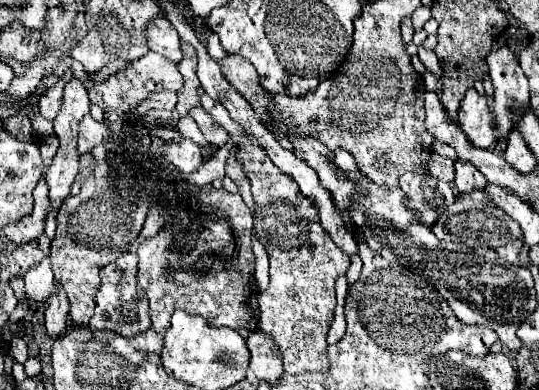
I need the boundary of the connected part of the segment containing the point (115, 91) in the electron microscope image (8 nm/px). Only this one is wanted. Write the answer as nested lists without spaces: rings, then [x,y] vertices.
[[[148,53],[144,59],[134,61],[126,71],[110,75],[106,83],[100,83],[100,85],[94,85],[92,89],[88,89],[88,95],[91,104],[98,105],[103,110],[104,107],[106,109],[118,107],[118,111],[130,111],[132,107],[138,107],[146,99],[148,93],[180,91],[182,85],[184,85],[184,81],[182,81],[182,75],[174,61],[168,61],[166,57],[162,57],[158,53]]]

